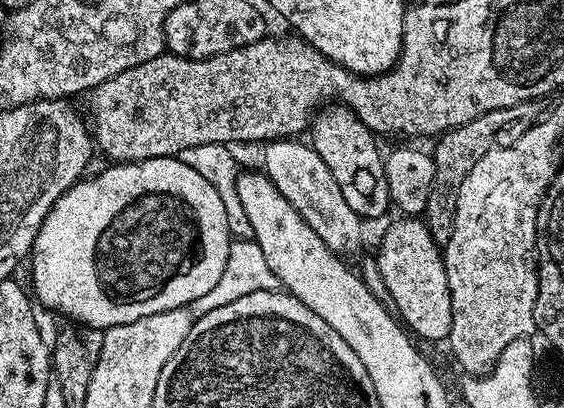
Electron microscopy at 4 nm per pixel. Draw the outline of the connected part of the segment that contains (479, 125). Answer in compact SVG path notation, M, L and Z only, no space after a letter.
M535 101L519 103L512 107L488 111L484 115L457 128L449 129L445 136L433 149L432 155L435 166L435 191L430 196L429 206L424 213L426 224L430 228L434 239L445 242L450 239L451 226L454 222L455 198L457 190L464 178L480 158L487 153L492 146L494 136L512 124L528 124L538 117L539 105Z

